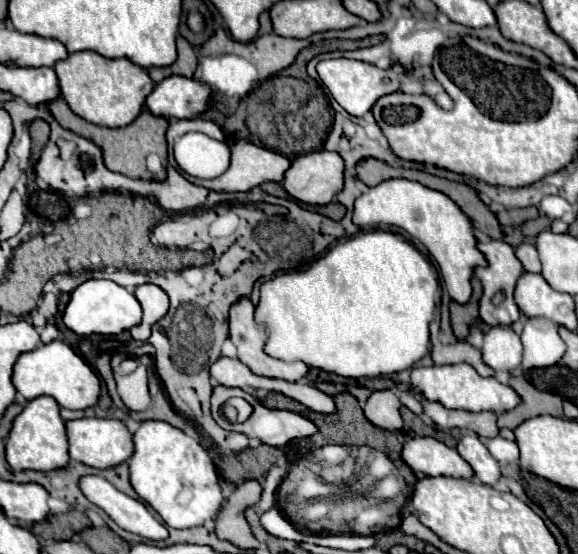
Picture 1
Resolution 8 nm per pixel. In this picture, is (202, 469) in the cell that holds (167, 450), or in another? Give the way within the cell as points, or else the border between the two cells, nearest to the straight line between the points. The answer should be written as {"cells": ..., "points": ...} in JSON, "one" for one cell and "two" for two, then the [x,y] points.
{"cells":"one","points":[[180,469]]}

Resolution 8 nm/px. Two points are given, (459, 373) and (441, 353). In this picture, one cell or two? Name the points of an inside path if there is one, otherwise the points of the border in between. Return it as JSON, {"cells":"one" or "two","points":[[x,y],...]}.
{"cells":"two","points":[[431,363],[437,366],[467,363],[473,366],[473,368],[477,371],[477,374],[480,374],[481,376],[497,377]]}

